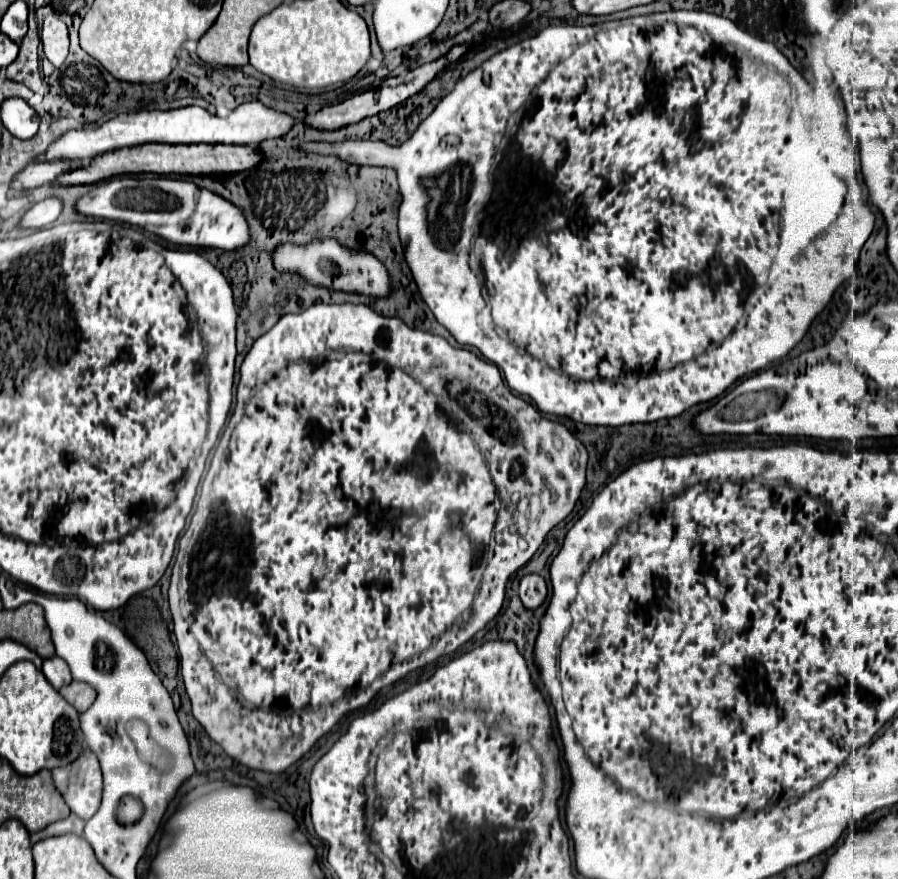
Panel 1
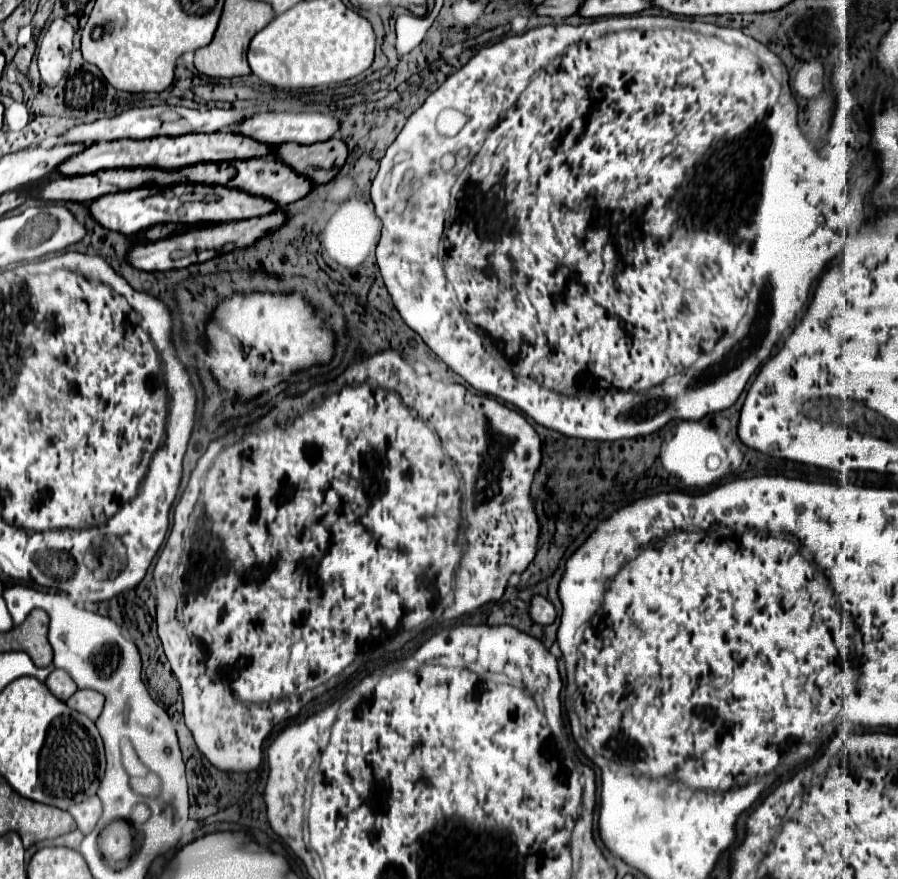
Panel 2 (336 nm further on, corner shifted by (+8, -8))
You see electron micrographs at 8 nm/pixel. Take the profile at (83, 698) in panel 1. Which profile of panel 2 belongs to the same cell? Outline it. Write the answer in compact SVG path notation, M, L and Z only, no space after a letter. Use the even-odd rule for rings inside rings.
M76 690L68 700L66 704L76 710L76 712L82 712L86 714L90 720L96 720L102 712L102 706L104 706L104 696L100 692L94 692L94 690Z

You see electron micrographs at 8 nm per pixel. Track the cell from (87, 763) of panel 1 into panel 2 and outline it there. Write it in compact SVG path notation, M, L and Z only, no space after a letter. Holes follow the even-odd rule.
M92 796L92 798L86 798L86 800L80 802L80 804L70 806L68 812L70 812L72 818L76 820L76 826L78 826L84 834L88 834L90 830L94 830L96 822L98 822L98 818L100 818L100 814L102 814L102 804L100 804L100 800L98 800L96 796Z

